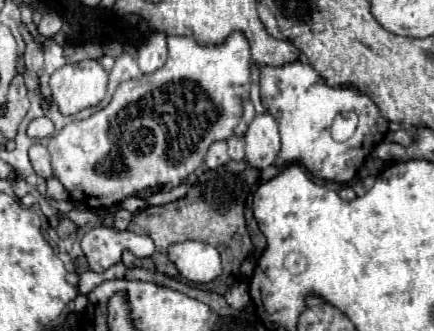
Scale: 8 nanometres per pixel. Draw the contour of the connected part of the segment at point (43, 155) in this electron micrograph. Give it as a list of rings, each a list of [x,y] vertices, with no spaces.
[[[33,144],[33,146],[31,146],[31,150],[29,150],[29,160],[31,160],[35,172],[37,172],[41,178],[49,180],[49,178],[53,176],[53,174],[51,174],[51,158],[49,158],[49,152],[47,152],[47,148],[45,148],[43,144]]]

